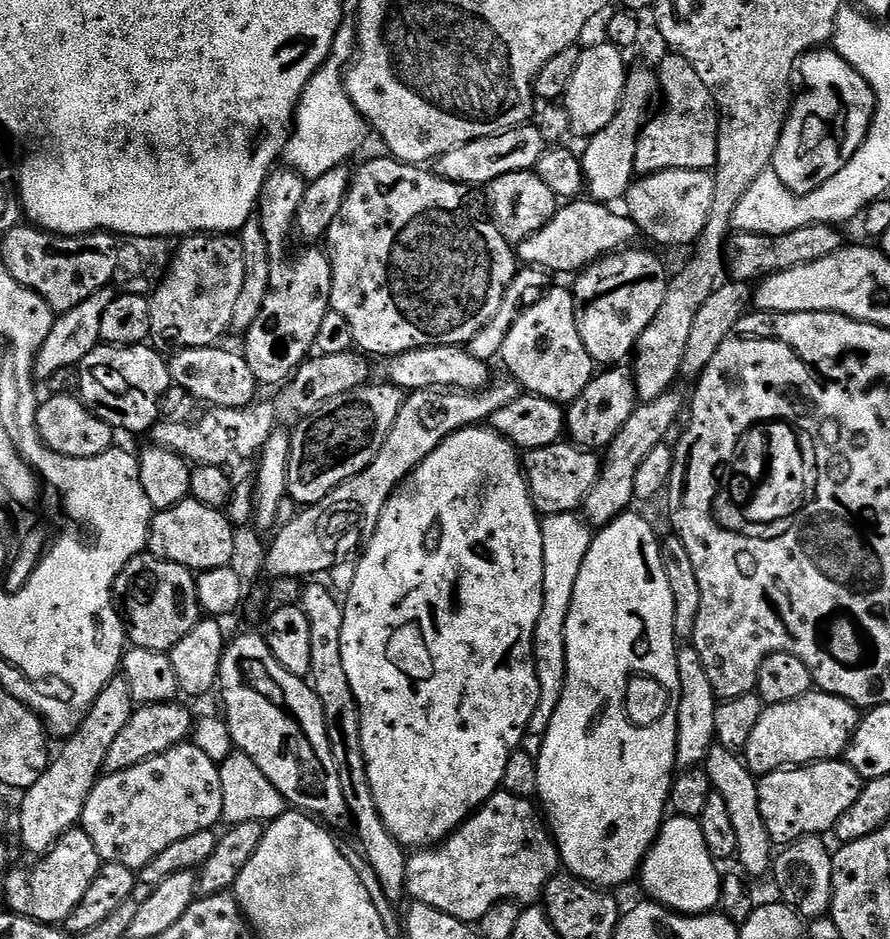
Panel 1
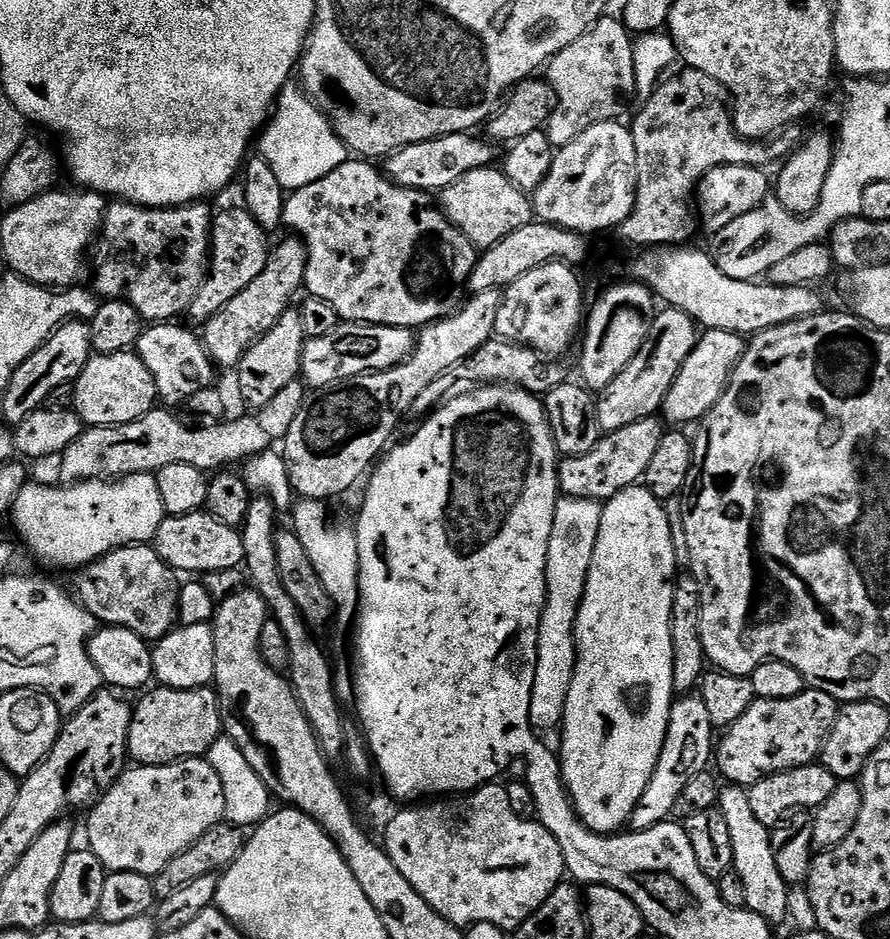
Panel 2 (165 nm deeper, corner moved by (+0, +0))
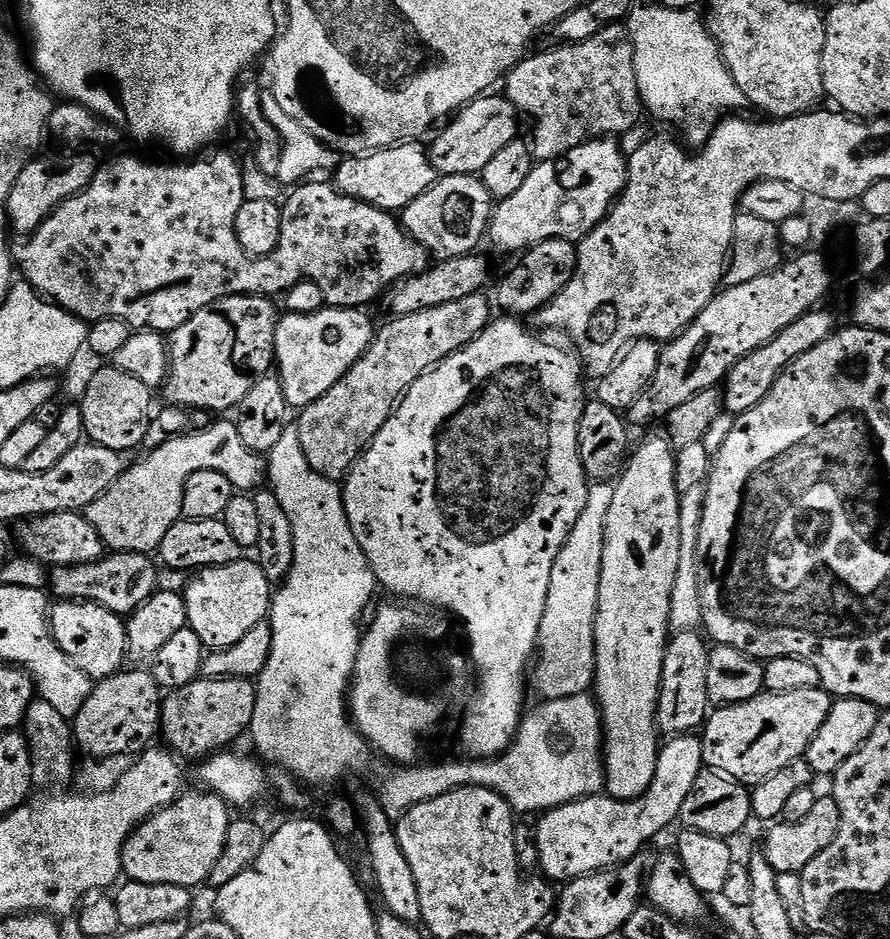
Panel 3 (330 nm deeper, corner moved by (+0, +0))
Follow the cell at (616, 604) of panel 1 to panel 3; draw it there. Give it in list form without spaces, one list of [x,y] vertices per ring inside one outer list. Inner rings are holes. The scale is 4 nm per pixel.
[[[663,435],[660,436],[642,441],[637,446],[636,453],[634,448],[627,457],[626,467],[619,473],[614,484],[614,498],[610,502],[604,527],[604,549],[596,607],[594,699],[600,706],[602,721],[604,782],[607,795],[614,800],[635,800],[643,796],[656,773],[656,699],[660,697],[664,649],[670,639],[668,619],[670,598],[678,574],[681,498],[681,493],[676,491],[676,460],[673,449],[669,441]]]

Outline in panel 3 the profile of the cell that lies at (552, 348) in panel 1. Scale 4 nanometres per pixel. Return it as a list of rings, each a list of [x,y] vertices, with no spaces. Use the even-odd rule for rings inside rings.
[[[543,240],[527,249],[516,264],[500,280],[496,288],[494,304],[501,313],[524,318],[527,312],[539,313],[541,308],[548,307],[552,299],[566,286],[572,272],[576,269],[576,244],[571,240]]]

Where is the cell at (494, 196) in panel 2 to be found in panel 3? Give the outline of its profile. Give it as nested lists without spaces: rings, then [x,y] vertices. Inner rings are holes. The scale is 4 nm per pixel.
[[[479,175],[440,176],[403,208],[402,223],[405,232],[433,257],[471,256],[480,243],[485,243],[493,211],[493,196]]]

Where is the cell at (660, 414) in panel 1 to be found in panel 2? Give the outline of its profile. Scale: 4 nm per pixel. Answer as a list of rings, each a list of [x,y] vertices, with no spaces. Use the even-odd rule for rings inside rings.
[[[705,329],[667,392],[660,411],[663,419],[672,426],[684,426],[680,424],[690,424],[694,421],[697,423],[704,419],[728,388],[732,372],[745,347],[745,339],[734,335],[733,332]]]

